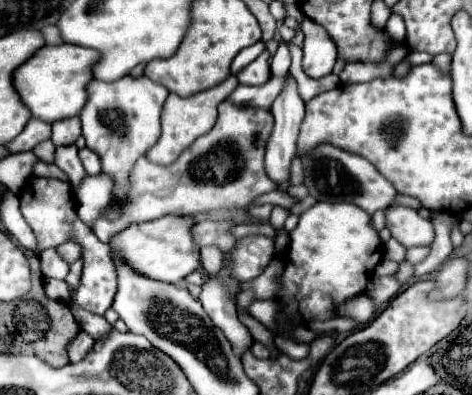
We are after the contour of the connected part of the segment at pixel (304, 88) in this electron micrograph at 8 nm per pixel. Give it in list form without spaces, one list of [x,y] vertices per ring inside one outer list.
[[[290,44],[290,51],[292,57],[294,57],[294,62],[292,62],[292,66],[290,66],[290,74],[294,76],[294,80],[296,80],[296,84],[298,84],[300,98],[302,98],[304,102],[310,102],[316,94],[322,94],[322,92],[326,92],[326,90],[332,90],[332,88],[336,88],[336,86],[340,84],[340,80],[338,80],[336,74],[328,74],[328,76],[318,78],[318,80],[308,78],[308,76],[302,72],[302,49],[299,46],[294,44],[291,46]]]

